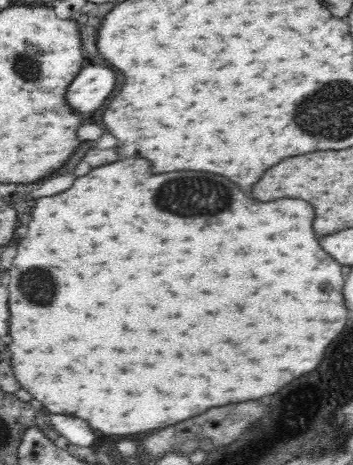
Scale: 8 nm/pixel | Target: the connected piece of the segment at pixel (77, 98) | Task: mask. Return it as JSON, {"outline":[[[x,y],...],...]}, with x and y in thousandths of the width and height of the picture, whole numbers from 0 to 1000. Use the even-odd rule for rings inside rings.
{"outline":[[[249,140],[193,187],[193,222],[227,239],[249,243],[300,222],[300,213],[329,191],[329,157],[289,140]]]}

